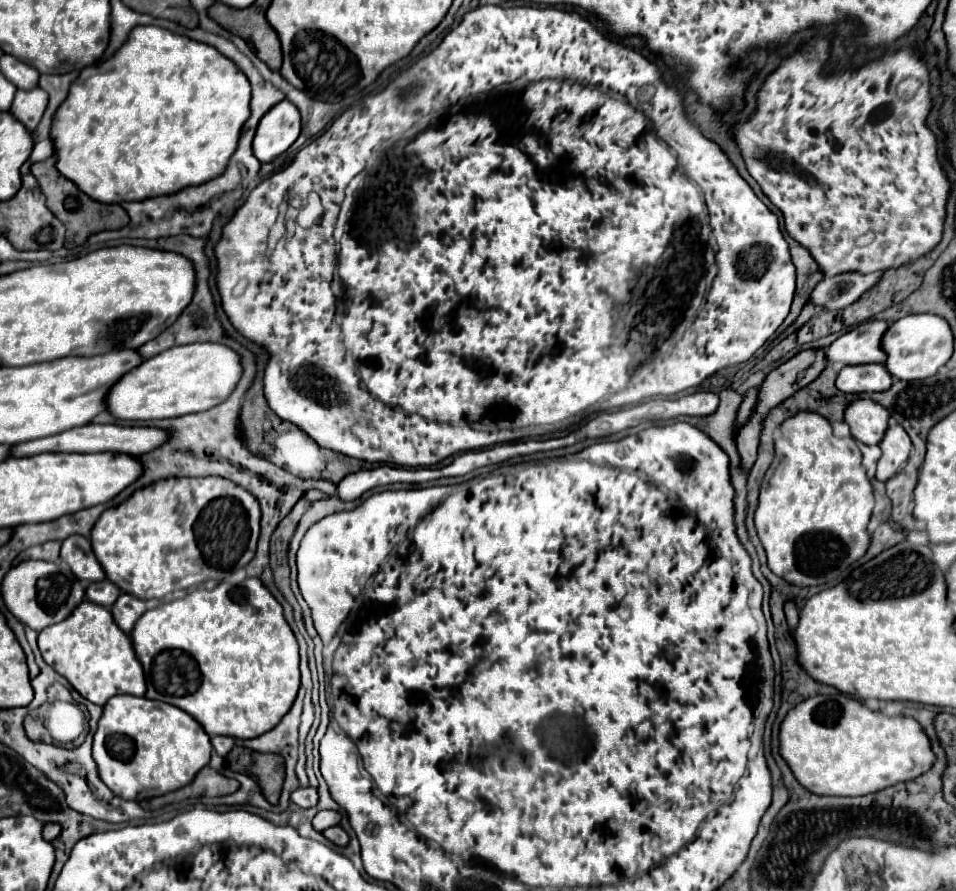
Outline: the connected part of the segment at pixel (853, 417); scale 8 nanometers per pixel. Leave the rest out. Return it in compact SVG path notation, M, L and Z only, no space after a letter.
M857 398L847 406L845 422L849 422L855 440L863 444L879 444L887 430L889 410L869 398Z

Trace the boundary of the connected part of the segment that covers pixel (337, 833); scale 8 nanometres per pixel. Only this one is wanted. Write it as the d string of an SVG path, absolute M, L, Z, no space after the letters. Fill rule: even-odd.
M333 826L333 828L325 830L323 836L325 836L329 842L337 844L337 846L347 846L347 844L349 844L349 836L347 836L347 832L345 832L341 826Z

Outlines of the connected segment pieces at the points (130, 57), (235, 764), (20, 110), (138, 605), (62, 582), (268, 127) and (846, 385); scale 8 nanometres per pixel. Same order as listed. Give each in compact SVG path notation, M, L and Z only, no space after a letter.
M137 26L125 40L125 44L107 60L95 66L87 66L79 72L75 82L69 88L67 100L57 108L53 116L51 126L51 140L55 148L55 168L61 172L61 176L69 178L81 192L91 196L97 202L125 202L125 200L145 200L161 194L173 194L181 188L187 188L189 184L203 184L205 180L211 180L213 176L219 176L221 170L225 170L225 164L229 156L233 154L233 148L237 148L237 140L241 134L241 126L249 118L249 100L251 100L251 86L249 80L245 80L243 72L237 72L237 66L231 60L225 60L213 46L191 40L183 34L175 34L165 28L157 26Z
M235 746L225 756L225 760L227 760L231 770L237 770L237 772L251 776L259 784L263 796L271 804L279 802L283 776L285 776L285 762L283 762L281 756L261 754L261 752L253 752L253 750Z
M33 88L29 92L25 90L17 90L15 92L15 100L11 104L11 114L31 132L37 128L37 124L41 122L41 116L47 108L47 96L45 92L41 92L41 88Z
M121 594L117 598L117 604L111 606L111 614L113 614L117 626L127 634L131 634L135 622L145 614L145 610L147 610L145 602L131 594Z
M25 560L13 566L3 578L3 600L7 608L29 628L41 632L43 628L65 620L79 602L83 602L85 586L73 576L67 564L45 560Z
M289 100L277 102L259 122L253 138L253 154L259 162L271 162L283 154L301 132L301 116Z
M853 364L845 366L837 376L837 388L847 394L883 392L891 386L893 376L885 364Z

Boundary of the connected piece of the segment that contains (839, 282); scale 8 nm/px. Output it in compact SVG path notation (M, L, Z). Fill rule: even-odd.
M847 272L833 278L823 278L821 284L813 290L813 296L809 298L813 304L823 306L825 310L843 310L855 300L861 298L861 294L869 288L873 288L883 272L879 274L857 274Z

